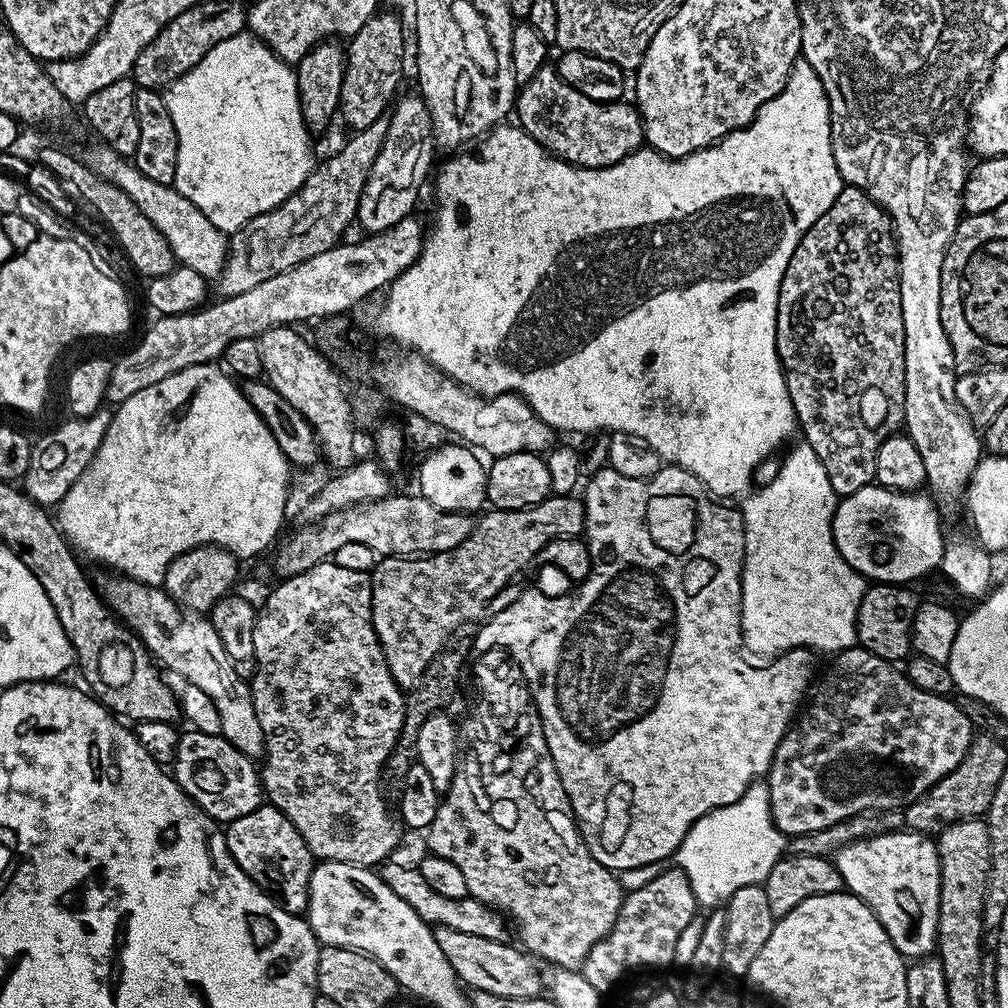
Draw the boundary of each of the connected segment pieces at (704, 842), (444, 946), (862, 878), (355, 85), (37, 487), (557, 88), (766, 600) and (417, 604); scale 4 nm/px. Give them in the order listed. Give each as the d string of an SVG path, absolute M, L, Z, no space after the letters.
M757 782L748 787L738 802L715 808L698 818L676 849L674 860L688 875L697 905L718 906L727 901L734 890L742 890L742 886L763 884L770 870L774 870L774 862L785 855L789 844L789 837L772 817L767 783Z
M437 927L435 933L442 954L446 954L450 966L469 989L510 998L541 995L541 973L538 968L536 972L535 966L532 965L533 957L525 954L519 947L511 948L511 943L503 940L474 938L474 934L462 934L458 930L449 928Z
M887 832L881 836L870 836L867 840L855 840L852 844L844 844L834 854L834 863L838 874L842 874L844 879L844 887L851 892L853 896L857 896L862 902L866 902L872 907L872 912L878 918L878 922L882 922L882 926L886 930L886 934L890 938L890 942L894 942L894 946L899 950L901 956L905 958L921 958L931 957L936 952L936 935L938 934L938 906L940 905L940 856L936 852L936 840L931 835L922 832Z
M377 11L375 16L371 16L366 26L362 26L362 30L351 36L346 44L348 61L346 74L342 78L338 116L352 130L370 127L389 111L397 95L400 75L404 72L404 28L394 13L384 11Z
M101 410L89 416L68 418L65 424L52 428L39 441L32 445L30 466L22 481L22 490L36 504L45 506L59 505L66 498L70 486L78 482L78 478L88 468L88 464L96 456L96 451L106 438L106 430L110 430L113 413Z
M546 66L517 91L514 116L520 119L519 127L553 156L577 168L609 168L645 143L639 108L635 103L624 103L603 104L586 98L566 83L555 67Z
M797 442L789 450L784 465L777 470L776 477L769 484L762 485L757 492L752 492L745 498L744 508L742 507L744 518L744 575L740 577L740 631L743 647L749 653L752 651L764 656L760 658L775 658L781 652L789 652L792 648L811 648L817 653L835 654L844 648L851 648L857 643L856 619L858 618L858 606L864 597L866 580L865 577L848 565L846 558L842 558L842 554L834 542L832 516L836 513L837 503L836 491L830 486L830 478L826 478L826 466L822 466L822 462L818 462L818 454L814 454L812 447L803 442Z
M553 494L542 502L538 502L534 506L523 508L522 510L510 510L509 512L502 512L499 510L485 511L479 519L475 521L472 533L462 542L458 542L458 546L454 546L450 550L446 550L445 552L433 552L415 558L411 556L386 556L377 563L376 567L373 568L370 573L372 577L372 625L376 631L378 642L382 646L382 654L386 658L386 666L401 689L411 689L412 685L420 681L422 674L428 669L428 663L430 663L438 653L444 651L446 645L451 641L448 639L450 639L463 624L473 624L473 626L476 626L481 622L487 622L491 616L496 616L502 610L506 610L506 606L513 604L513 602L524 593L526 590L524 571L530 566L533 567L536 555L540 553L542 546L546 546L551 540L557 540L563 536L579 537L581 533L583 533L585 521L584 502L583 499L577 498L575 495L558 496Z

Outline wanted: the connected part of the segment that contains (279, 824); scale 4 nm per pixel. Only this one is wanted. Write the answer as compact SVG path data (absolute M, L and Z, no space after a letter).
M261 803L250 814L242 814L242 818L231 821L224 833L224 847L232 856L234 862L238 862L241 870L247 874L249 881L255 884L259 891L267 894L279 907L285 908L289 914L304 914L308 910L308 887L314 867L314 857L302 834L286 818L286 814L279 812L271 804Z

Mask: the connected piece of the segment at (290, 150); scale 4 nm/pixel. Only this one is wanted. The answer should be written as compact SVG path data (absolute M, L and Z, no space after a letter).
M241 34L218 42L198 66L168 85L163 98L178 134L178 170L174 186L190 198L218 230L225 234L241 231L245 222L277 208L303 184L310 171L310 133L300 113L296 74L256 36Z

